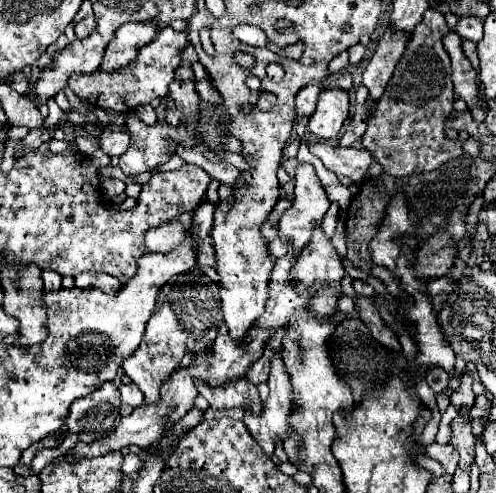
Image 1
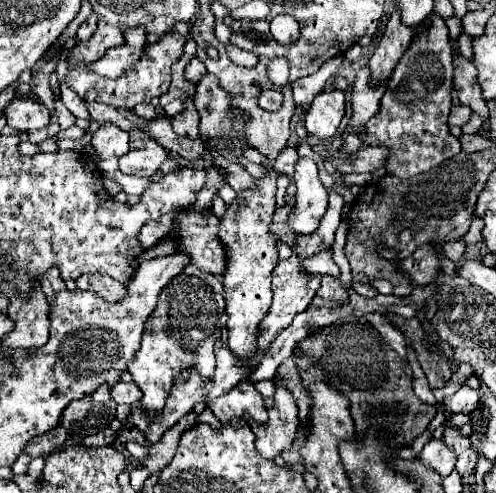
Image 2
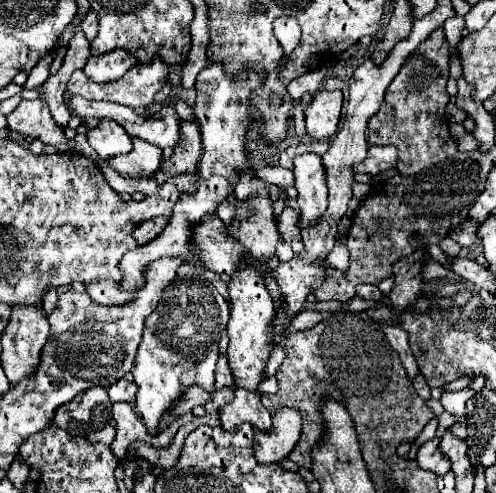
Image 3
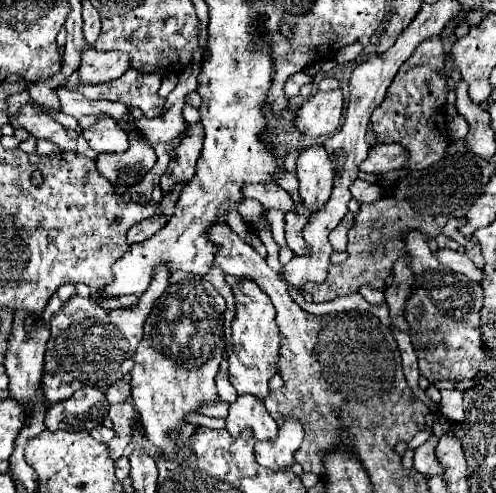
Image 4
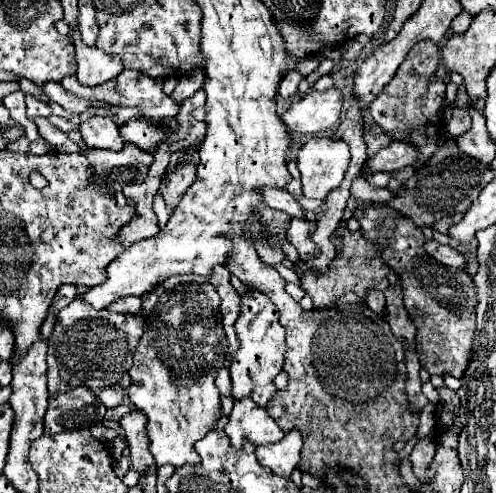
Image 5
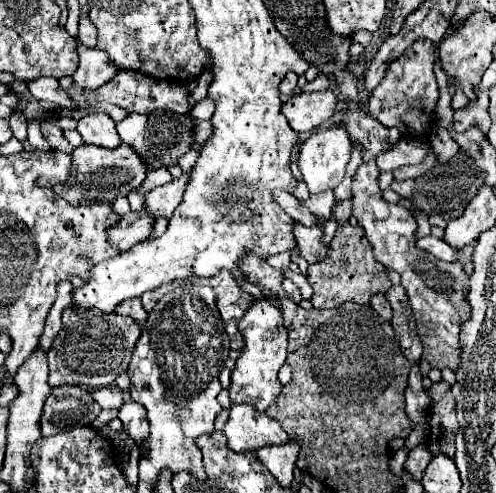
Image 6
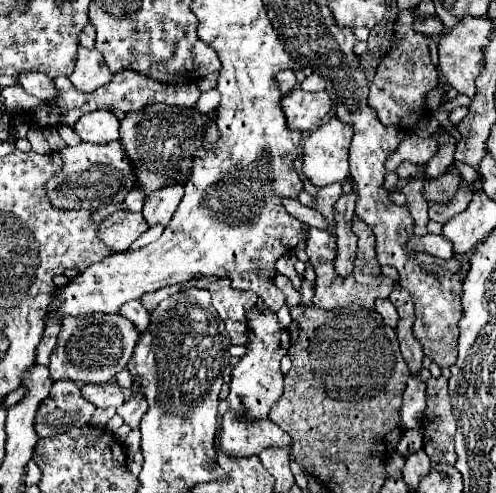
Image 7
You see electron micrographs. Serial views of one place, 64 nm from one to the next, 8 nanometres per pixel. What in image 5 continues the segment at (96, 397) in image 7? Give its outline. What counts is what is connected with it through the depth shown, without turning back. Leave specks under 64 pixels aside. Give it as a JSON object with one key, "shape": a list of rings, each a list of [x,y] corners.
{"shape":[[[112,386],[112,388],[104,388],[100,394],[98,394],[98,400],[106,404],[106,408],[114,408],[114,406],[120,406],[124,400],[124,392],[118,388],[118,386]]]}

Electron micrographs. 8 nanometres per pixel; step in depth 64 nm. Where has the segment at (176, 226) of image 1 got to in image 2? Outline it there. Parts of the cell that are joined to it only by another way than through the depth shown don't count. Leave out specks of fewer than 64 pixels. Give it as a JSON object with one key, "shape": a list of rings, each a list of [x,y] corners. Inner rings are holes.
{"shape":[[[186,212],[180,216],[180,248],[192,262],[210,274],[224,274],[226,252],[220,244],[220,220],[214,214]],[[164,216],[164,218],[156,220],[156,222],[150,220],[148,226],[144,226],[144,228],[140,230],[140,236],[138,236],[142,248],[144,248],[144,250],[146,250],[146,248],[152,248],[152,246],[158,244],[164,236],[168,236],[168,234],[170,234],[170,228],[172,228],[172,220],[174,220],[174,216]]]}

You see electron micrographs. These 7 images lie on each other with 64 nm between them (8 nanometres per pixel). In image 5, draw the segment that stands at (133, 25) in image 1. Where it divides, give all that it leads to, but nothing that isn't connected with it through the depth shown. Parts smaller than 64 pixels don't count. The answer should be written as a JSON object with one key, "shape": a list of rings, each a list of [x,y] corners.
{"shape":[[[70,26],[70,38],[76,46],[76,62],[78,62],[78,72],[76,78],[80,84],[84,86],[100,86],[112,78],[116,78],[116,74],[120,74],[124,70],[122,62],[106,52],[100,52],[100,48],[96,46],[86,46],[80,40],[80,31],[76,26]]]}

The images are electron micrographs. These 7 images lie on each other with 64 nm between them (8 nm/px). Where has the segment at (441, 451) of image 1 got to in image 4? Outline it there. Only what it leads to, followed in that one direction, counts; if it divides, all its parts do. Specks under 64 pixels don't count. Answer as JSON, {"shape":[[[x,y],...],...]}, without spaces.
{"shape":[[[430,436],[422,446],[414,450],[414,468],[416,472],[424,476],[438,476],[444,472],[444,468],[438,464],[434,448],[438,444],[438,436]]]}

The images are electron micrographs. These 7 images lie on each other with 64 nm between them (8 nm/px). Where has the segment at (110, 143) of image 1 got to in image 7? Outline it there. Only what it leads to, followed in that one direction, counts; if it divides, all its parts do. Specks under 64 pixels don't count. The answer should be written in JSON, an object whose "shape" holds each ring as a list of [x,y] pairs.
{"shape":[[[96,110],[90,114],[84,114],[76,124],[74,132],[82,138],[82,142],[102,144],[118,140],[118,118],[114,112],[108,110]]]}

